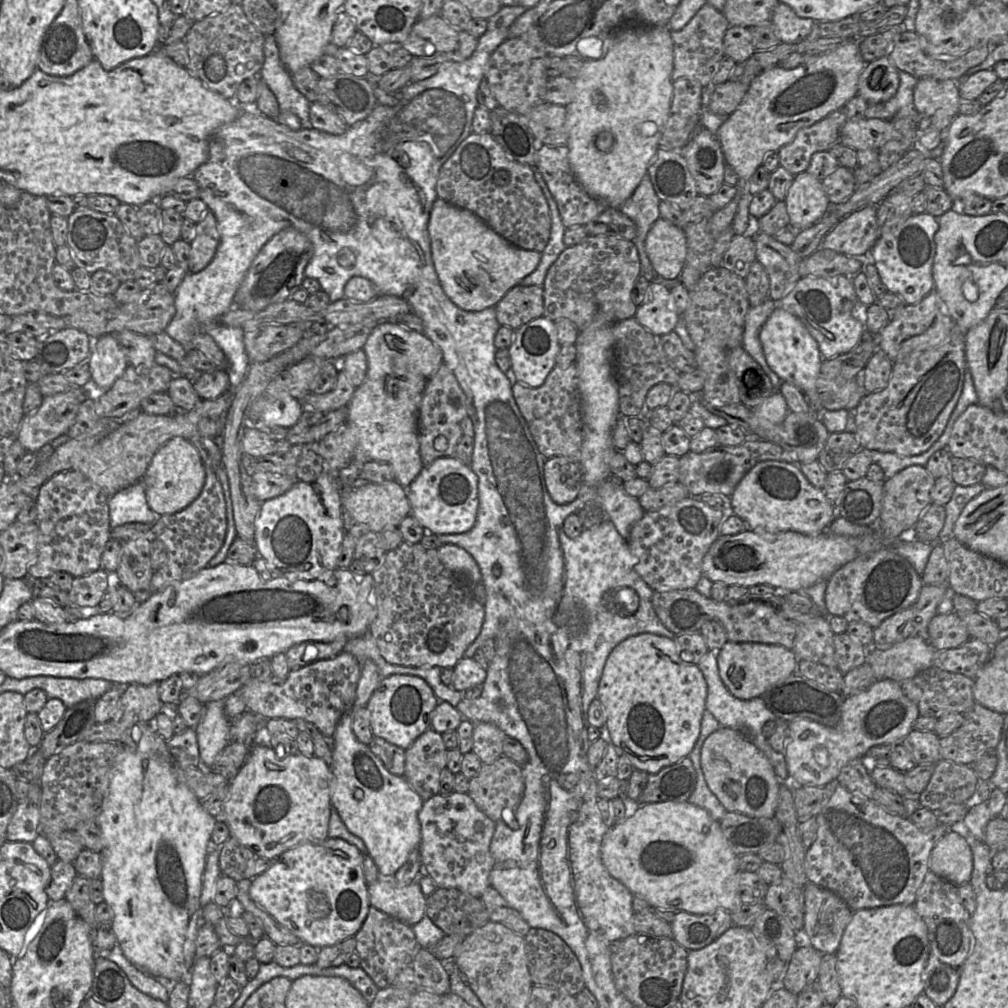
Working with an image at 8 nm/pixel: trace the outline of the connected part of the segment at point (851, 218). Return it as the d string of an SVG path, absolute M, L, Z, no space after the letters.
M869 205L839 221L824 236L819 249L866 258L879 237L877 205Z

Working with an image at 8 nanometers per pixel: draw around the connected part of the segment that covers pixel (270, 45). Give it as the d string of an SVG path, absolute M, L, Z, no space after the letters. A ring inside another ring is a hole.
M266 34L264 63L259 72L260 78L277 99L280 112L287 111L295 114L300 119L302 128L311 128L310 102L294 86L291 74L280 59L274 35Z

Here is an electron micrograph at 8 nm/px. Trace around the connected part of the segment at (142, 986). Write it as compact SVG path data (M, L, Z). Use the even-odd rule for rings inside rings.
M118 942L111 950L108 959L117 964L126 974L132 985L139 991L151 996L152 998L169 1003L170 994L173 988L173 981L166 978L155 978L130 962Z

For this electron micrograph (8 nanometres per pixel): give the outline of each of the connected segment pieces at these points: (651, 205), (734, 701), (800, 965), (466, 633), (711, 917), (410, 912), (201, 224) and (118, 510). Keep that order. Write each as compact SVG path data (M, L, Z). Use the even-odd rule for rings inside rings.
M646 173L634 193L624 202L619 210L629 217L637 227L637 235L632 242L638 252L641 275L645 276L650 283L662 284L671 291L671 288L680 283L679 279L667 280L658 276L654 272L645 252L647 233L655 221L660 218L659 202L660 199L656 195L651 180Z
M709 650L697 665L702 671L703 677L707 682L706 710L714 716L720 726L732 728L747 736L750 741L767 757L779 780L791 782L783 753L775 751L770 746L768 738L766 738L762 733L762 727L765 722L776 721L777 726L779 721L766 707L764 700L761 697L755 697L749 700L740 700L734 697L725 687L720 678L717 664L717 653L715 651Z
M800 942L799 947L794 952L788 962L786 972L781 985L793 994L800 994L809 984L817 981L820 964L823 954L806 942Z
M403 542L396 549L386 553L382 564L374 570L371 575L374 580L373 601L376 608L376 617L370 624L368 631L374 637L381 656L390 664L407 667L440 667L454 668L463 658L466 649L479 635L484 621L484 606L474 597L470 587L463 579L447 570L438 558L436 549L427 549L419 544L408 544Z
M722 908L705 915L675 912L670 925L677 943L688 951L699 950L732 927L731 912Z
M379 877L368 886L370 905L410 926L425 916L426 896L422 893L417 880L407 886L397 885L393 877Z
M207 210L196 223L196 235L190 242L188 273L203 270L213 259L220 242L217 220L213 212Z
M138 482L108 499L111 529L126 523L153 525L158 517L146 500L145 486Z

